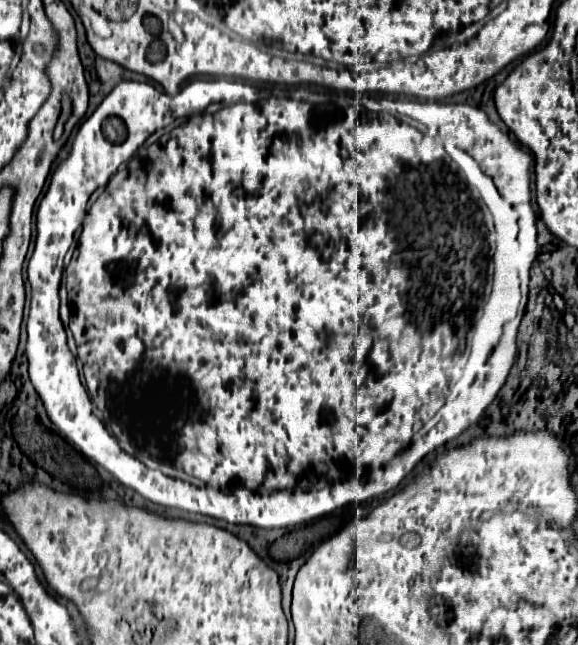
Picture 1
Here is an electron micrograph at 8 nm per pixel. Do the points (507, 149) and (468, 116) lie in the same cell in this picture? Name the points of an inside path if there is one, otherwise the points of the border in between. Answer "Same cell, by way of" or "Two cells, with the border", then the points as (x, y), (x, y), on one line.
Same cell, by way of (489, 131)

